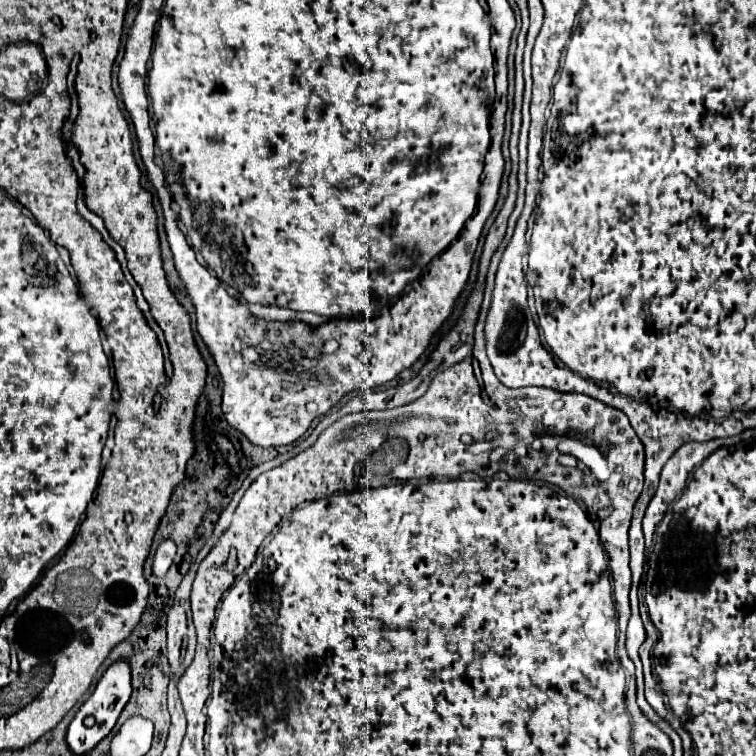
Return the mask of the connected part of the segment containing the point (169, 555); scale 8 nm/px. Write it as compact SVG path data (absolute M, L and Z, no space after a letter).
M165 539L157 547L157 553L155 553L155 559L153 559L153 575L155 577L163 577L169 571L173 559L175 559L175 543L171 539Z

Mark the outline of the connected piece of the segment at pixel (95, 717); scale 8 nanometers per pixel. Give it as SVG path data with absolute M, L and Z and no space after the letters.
M117 661L105 671L105 675L99 679L93 695L81 705L81 709L75 715L75 719L71 721L71 725L67 729L67 745L69 745L69 749L75 755L85 755L101 739L105 739L111 733L111 729L115 727L119 713L127 705L129 695L131 695L131 671L129 671L129 665L125 661Z

